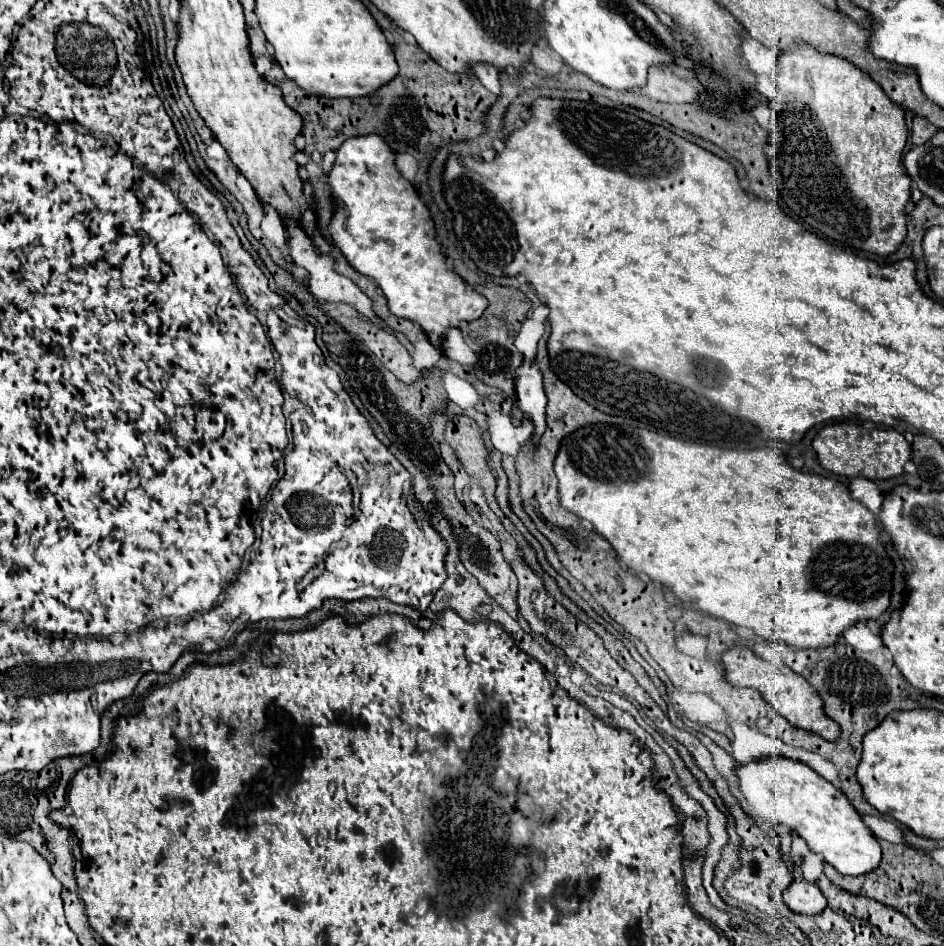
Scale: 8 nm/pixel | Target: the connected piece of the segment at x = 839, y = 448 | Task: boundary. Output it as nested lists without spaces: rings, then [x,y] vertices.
[[[834,422],[826,424],[816,438],[812,440],[812,448],[818,454],[818,460],[824,470],[836,474],[836,476],[862,476],[868,480],[886,480],[896,478],[904,474],[904,464],[912,456],[912,448],[906,442],[904,434],[894,428],[882,428],[874,426],[870,422],[866,424],[854,424],[854,422]]]

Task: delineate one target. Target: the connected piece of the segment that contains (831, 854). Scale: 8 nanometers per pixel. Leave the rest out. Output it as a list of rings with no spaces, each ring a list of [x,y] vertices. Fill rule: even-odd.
[[[770,756],[736,766],[736,776],[754,816],[764,818],[768,824],[786,824],[840,874],[860,876],[880,864],[880,844],[864,826],[846,794],[804,762],[788,756]]]

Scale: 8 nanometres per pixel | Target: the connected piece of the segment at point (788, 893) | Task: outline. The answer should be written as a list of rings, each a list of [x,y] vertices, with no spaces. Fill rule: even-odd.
[[[792,882],[784,890],[784,902],[792,912],[798,914],[820,914],[828,906],[828,900],[822,896],[816,884],[810,882]]]

